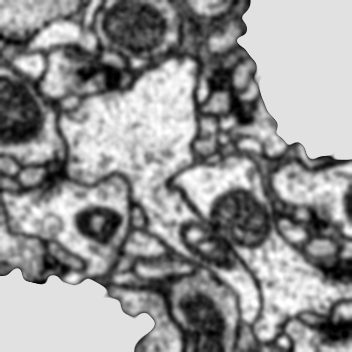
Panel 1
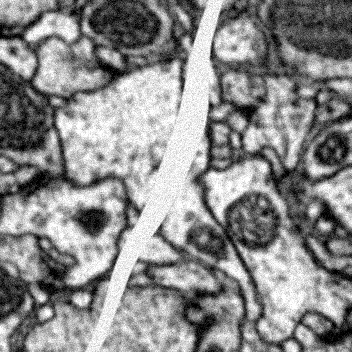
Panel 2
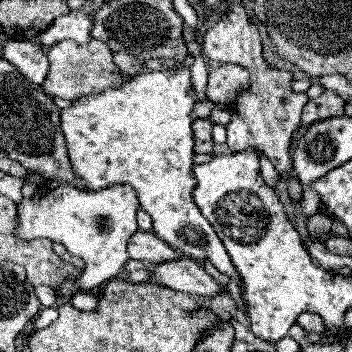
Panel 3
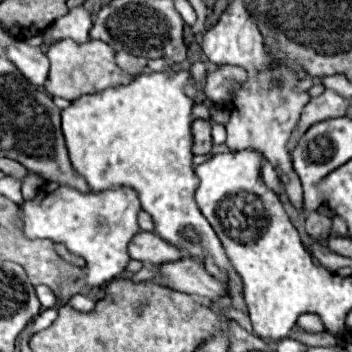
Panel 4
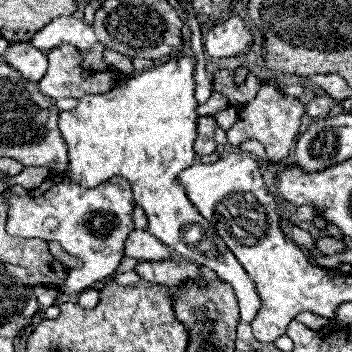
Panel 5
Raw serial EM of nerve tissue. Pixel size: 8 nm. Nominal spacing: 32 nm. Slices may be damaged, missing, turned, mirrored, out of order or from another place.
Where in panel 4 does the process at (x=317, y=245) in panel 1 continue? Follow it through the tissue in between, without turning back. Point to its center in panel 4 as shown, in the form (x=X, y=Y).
(x=344, y=247)

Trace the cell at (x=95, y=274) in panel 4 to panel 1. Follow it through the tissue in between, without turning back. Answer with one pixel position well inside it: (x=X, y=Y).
(x=59, y=211)

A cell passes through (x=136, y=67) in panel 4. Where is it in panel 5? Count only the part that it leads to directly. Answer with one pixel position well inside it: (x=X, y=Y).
(x=118, y=62)

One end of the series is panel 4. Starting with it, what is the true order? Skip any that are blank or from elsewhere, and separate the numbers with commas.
4, 3, 2, 5, 1

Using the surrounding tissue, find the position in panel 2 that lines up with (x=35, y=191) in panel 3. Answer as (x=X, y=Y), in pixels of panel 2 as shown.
(x=25, y=188)

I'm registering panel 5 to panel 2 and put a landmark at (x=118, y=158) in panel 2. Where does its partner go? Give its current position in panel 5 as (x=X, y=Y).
(x=125, y=160)

